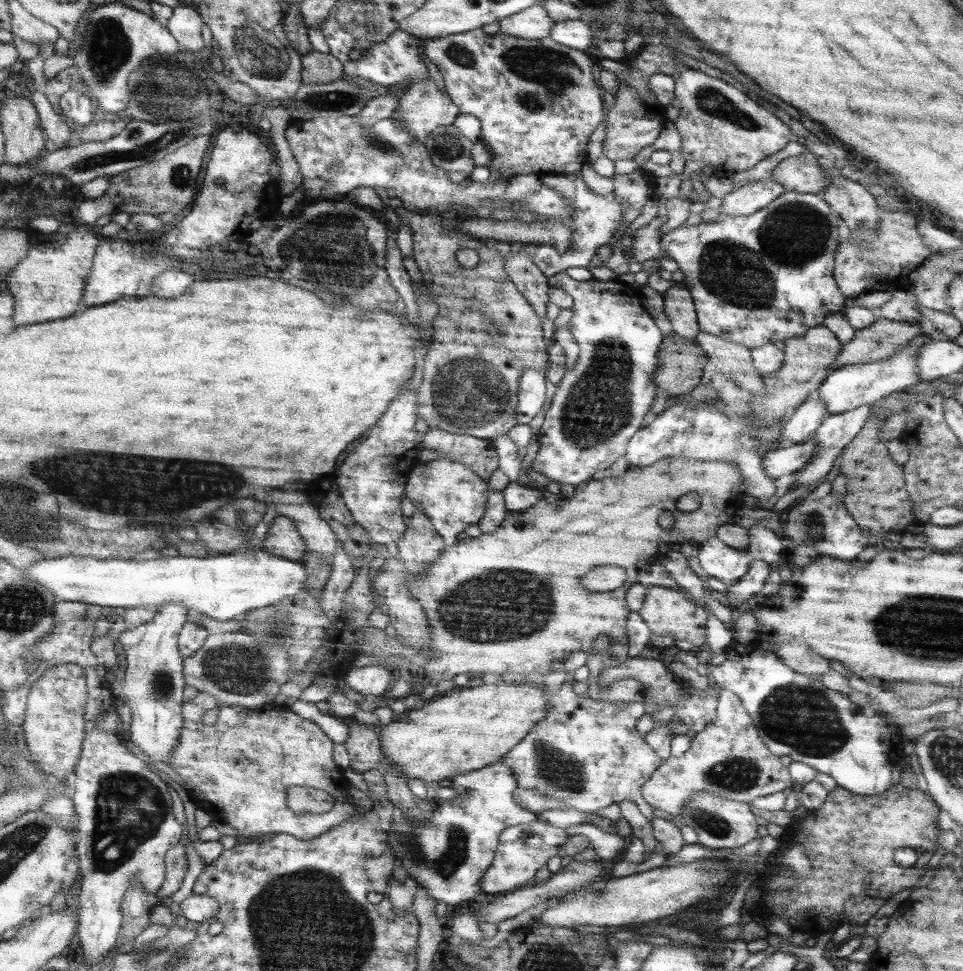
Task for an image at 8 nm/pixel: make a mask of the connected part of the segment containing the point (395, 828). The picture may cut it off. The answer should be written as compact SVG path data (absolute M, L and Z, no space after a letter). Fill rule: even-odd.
M501 759L479 770L458 775L455 781L465 787L465 793L457 794L451 800L440 801L429 821L417 828L417 824L413 823L410 817L398 810L394 812L391 830L387 832L395 857L401 861L401 867L408 873L409 878L411 877L411 880L426 890L431 897L451 906L475 900L481 893L482 875L493 859L501 831L519 824L529 825L540 819L537 814L520 808L516 803L513 797L514 791L517 790L514 772Z

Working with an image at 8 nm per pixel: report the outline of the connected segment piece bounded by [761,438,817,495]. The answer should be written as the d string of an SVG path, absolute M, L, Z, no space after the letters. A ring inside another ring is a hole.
M809 438L803 443L778 446L777 449L763 454L761 457L763 471L775 482L779 495L785 490L791 476L804 468L811 460L815 448L817 448L817 441Z

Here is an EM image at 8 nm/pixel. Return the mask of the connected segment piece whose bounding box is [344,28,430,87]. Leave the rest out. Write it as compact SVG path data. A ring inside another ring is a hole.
M400 28L395 30L387 40L381 44L375 44L373 48L368 48L361 52L358 57L345 63L345 72L350 76L361 76L361 78L371 81L378 86L389 87L399 83L415 84L425 79L429 79L429 70L423 64L421 54L417 50L420 39L409 32L403 32Z

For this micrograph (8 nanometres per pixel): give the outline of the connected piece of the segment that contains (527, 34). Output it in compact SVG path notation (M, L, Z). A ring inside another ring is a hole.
M537 4L514 15L499 19L499 33L525 40L537 40L549 36L549 29L555 21L551 20L543 8Z

